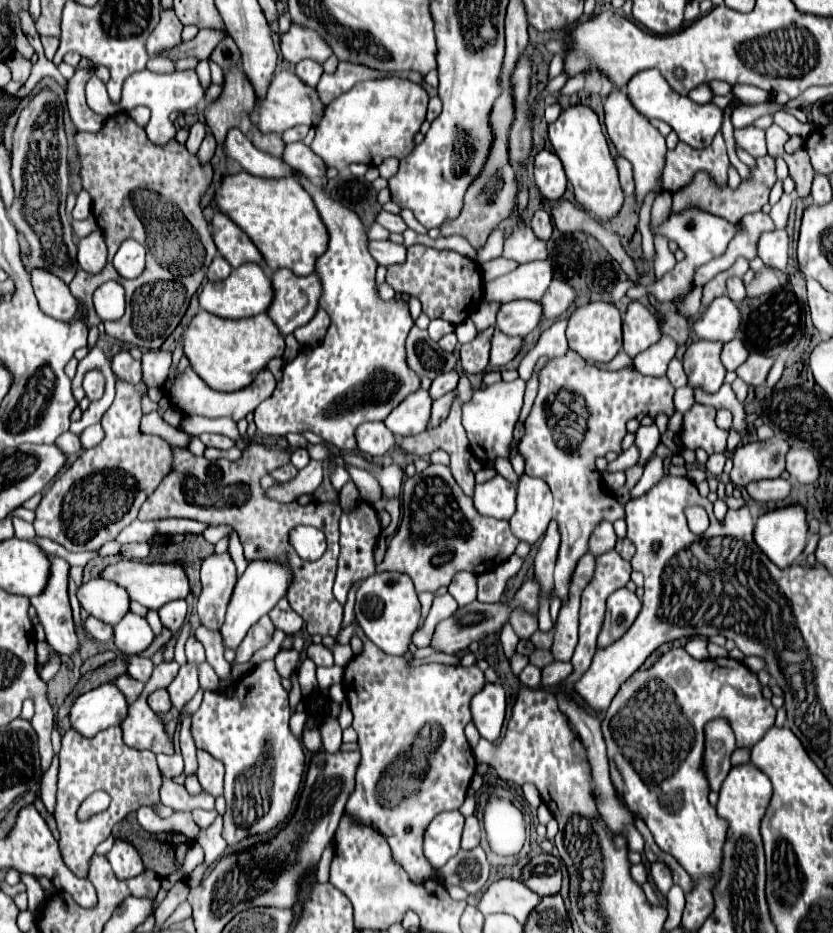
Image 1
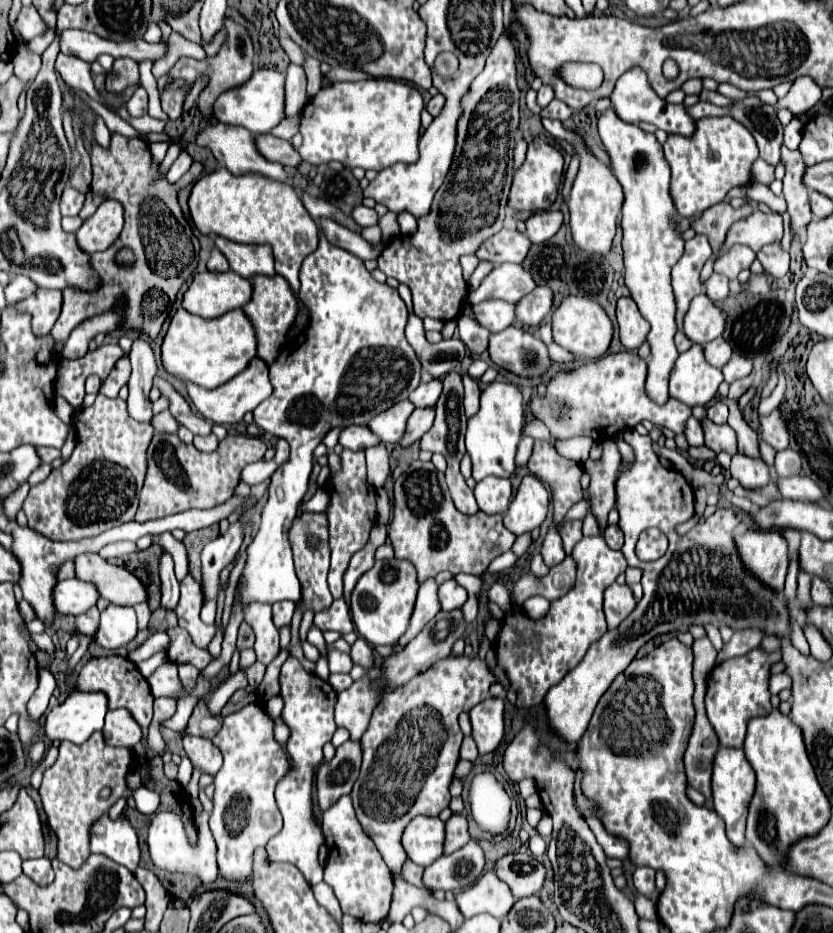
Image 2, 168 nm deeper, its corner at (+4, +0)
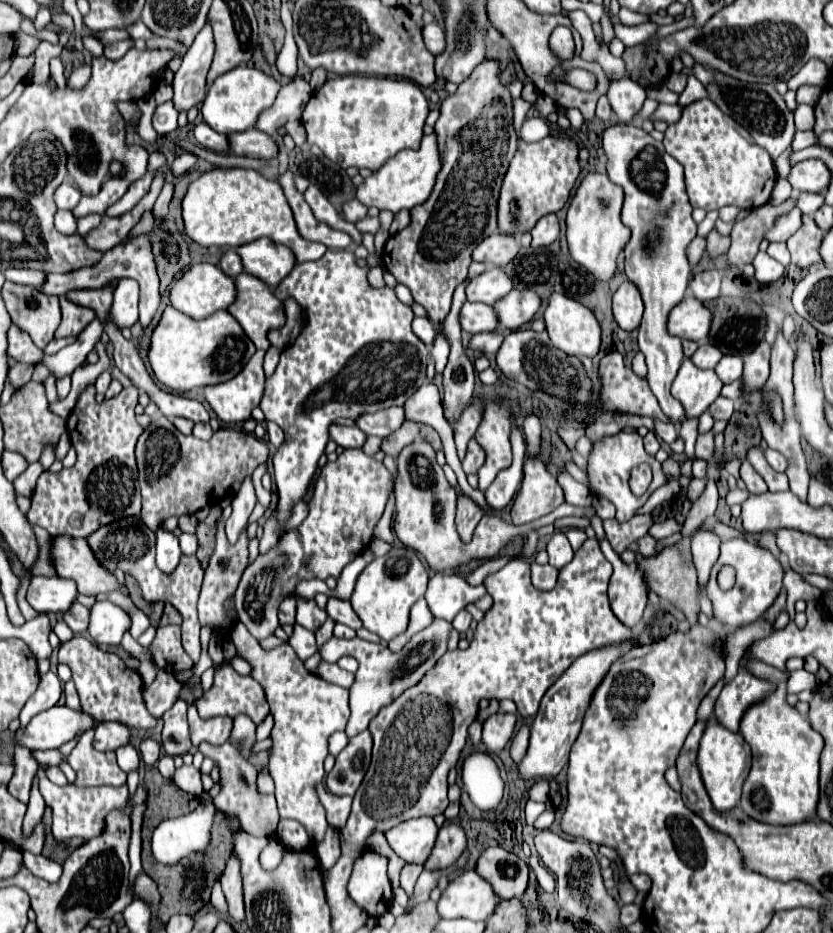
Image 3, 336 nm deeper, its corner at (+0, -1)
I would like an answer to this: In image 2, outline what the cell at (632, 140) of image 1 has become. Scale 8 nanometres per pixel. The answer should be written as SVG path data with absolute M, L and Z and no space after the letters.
M612 108L598 118L598 134L610 156L610 170L626 194L620 222L624 232L624 284L628 286L644 320L650 324L650 332L646 334L646 342L650 344L650 358L646 362L646 394L656 404L666 404L670 398L670 368L678 358L678 350L674 346L674 334L678 330L674 318L676 298L670 284L670 270L684 254L684 240L678 232L678 212L670 196L670 166L654 134L618 120Z

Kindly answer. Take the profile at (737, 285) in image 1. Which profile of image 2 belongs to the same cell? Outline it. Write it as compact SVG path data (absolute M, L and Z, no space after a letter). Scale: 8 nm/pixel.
M712 274L706 282L704 282L704 294L714 300L714 302L722 302L728 296L728 278L722 274Z

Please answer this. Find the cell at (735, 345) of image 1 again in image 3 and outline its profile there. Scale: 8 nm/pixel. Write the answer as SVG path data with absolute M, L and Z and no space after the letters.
M702 343L698 351L692 355L694 365L700 369L714 369L720 359L722 359L722 351L710 343Z

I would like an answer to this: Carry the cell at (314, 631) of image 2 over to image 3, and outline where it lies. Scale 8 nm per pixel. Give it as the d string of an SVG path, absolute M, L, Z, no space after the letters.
M314 599L312 601L298 601L298 613L296 613L296 623L300 623L302 627L310 629L312 633L316 633L318 627L322 627L322 621L326 621L326 611L318 609Z

